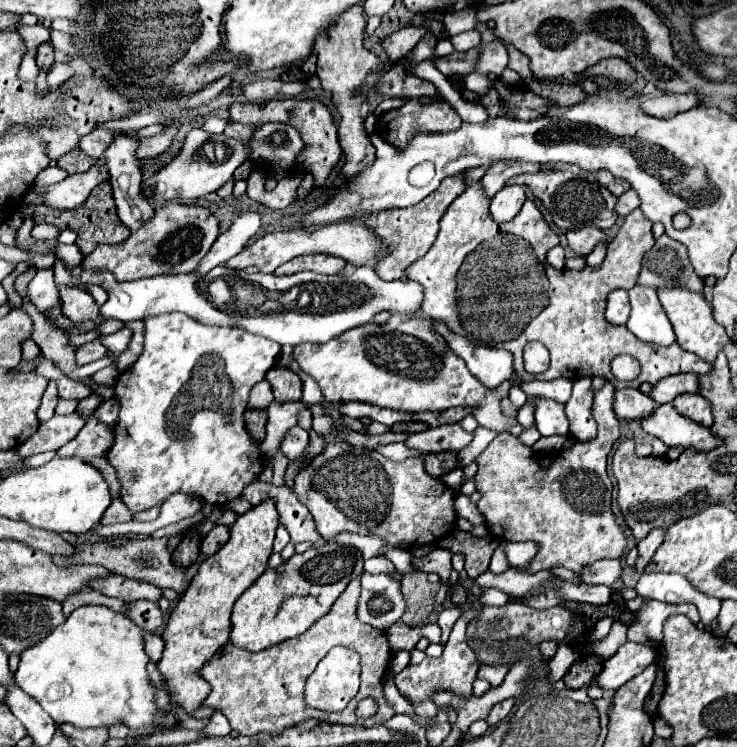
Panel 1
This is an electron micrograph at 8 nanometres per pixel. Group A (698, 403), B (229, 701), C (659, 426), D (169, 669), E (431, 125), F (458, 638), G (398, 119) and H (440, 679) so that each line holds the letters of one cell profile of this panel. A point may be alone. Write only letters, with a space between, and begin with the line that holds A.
A
B
C
D
E G
F H

